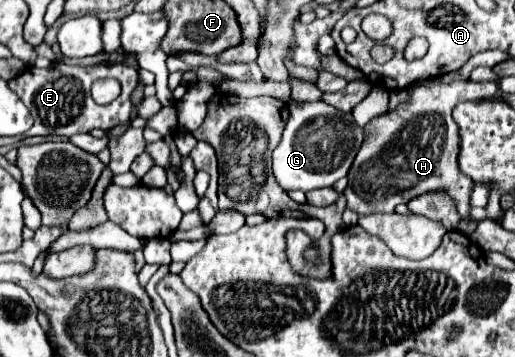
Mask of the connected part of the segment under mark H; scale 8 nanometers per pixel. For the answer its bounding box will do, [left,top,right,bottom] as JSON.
[344,78,496,236]

